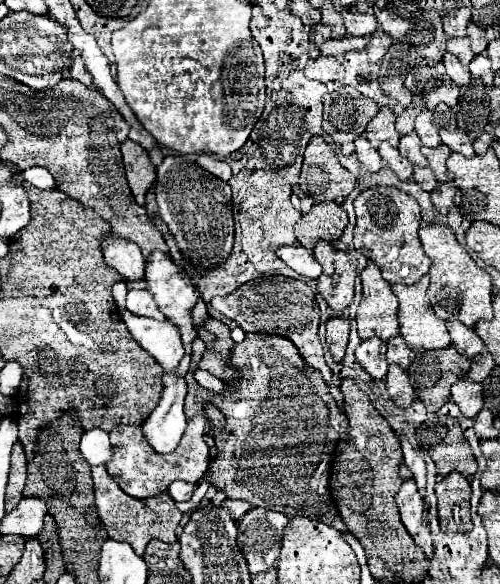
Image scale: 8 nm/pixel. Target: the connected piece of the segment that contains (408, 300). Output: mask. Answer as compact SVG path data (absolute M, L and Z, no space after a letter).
M425 275L415 285L401 285L401 283L393 285L393 293L399 299L399 327L401 327L401 335L403 335L405 343L409 345L409 349L415 351L415 353L423 353L423 351L431 351L431 349L443 349L443 347L451 345L445 321L435 317L435 313L433 313L433 309L429 305L427 287L429 287L429 275Z

